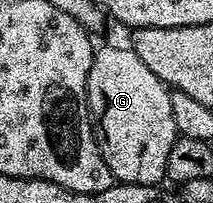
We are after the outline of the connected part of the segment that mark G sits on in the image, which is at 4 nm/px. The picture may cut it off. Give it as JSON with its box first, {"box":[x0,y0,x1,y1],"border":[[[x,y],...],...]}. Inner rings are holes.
{"box":[87,45,177,185],"border":[[[107,45],[104,49],[94,50],[87,76],[87,110],[91,112],[91,124],[101,159],[105,159],[116,182],[124,185],[159,185],[166,178],[169,150],[173,148],[177,136],[171,93],[168,86],[159,81],[157,75],[141,63],[141,59],[137,59],[134,49]]]}

